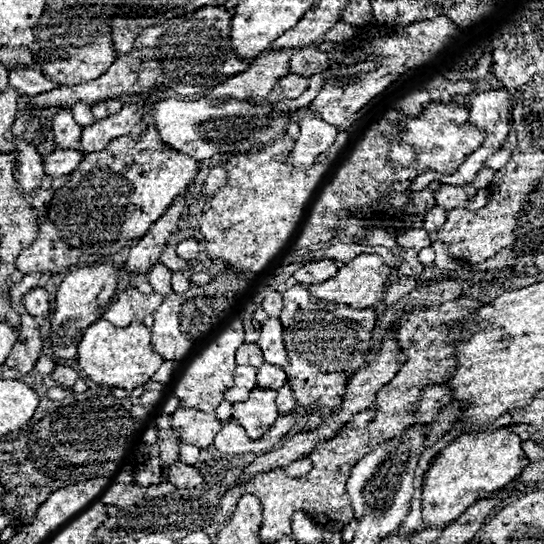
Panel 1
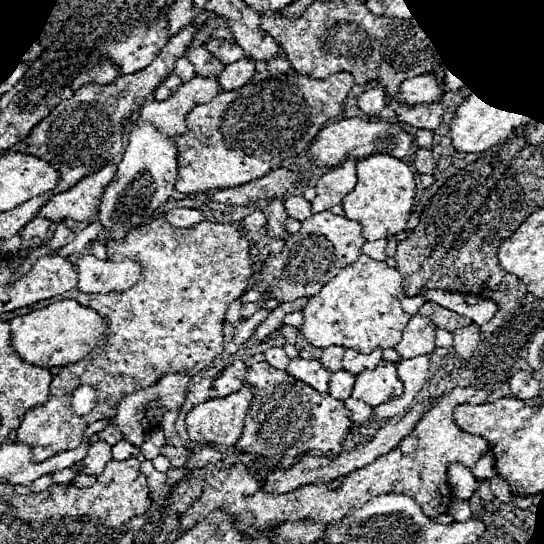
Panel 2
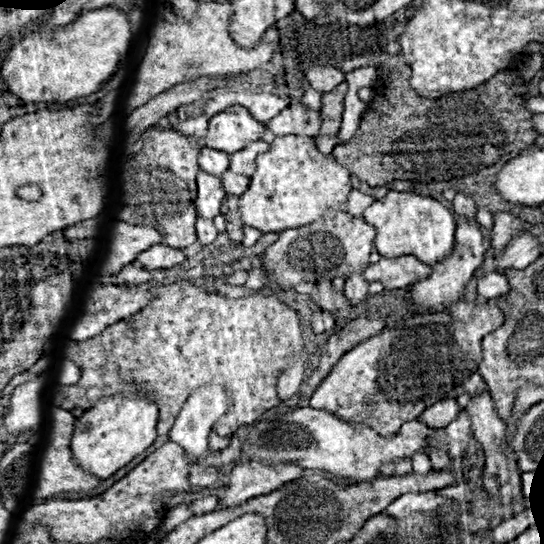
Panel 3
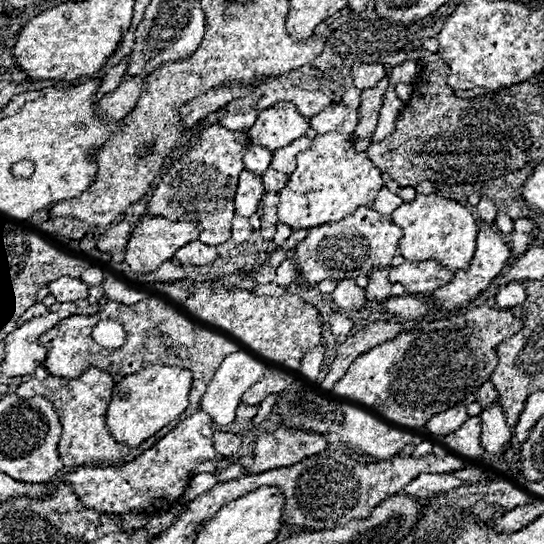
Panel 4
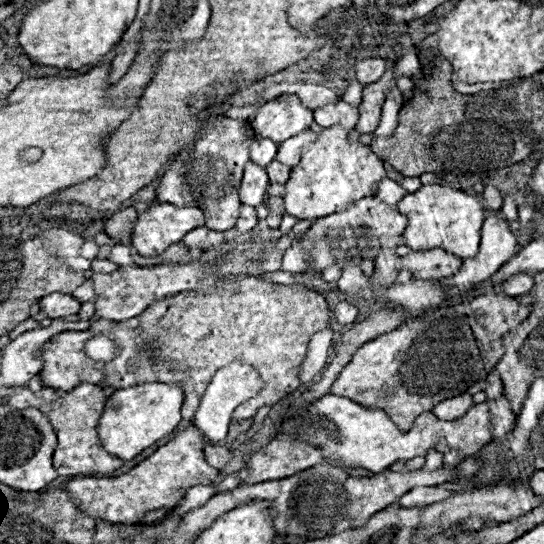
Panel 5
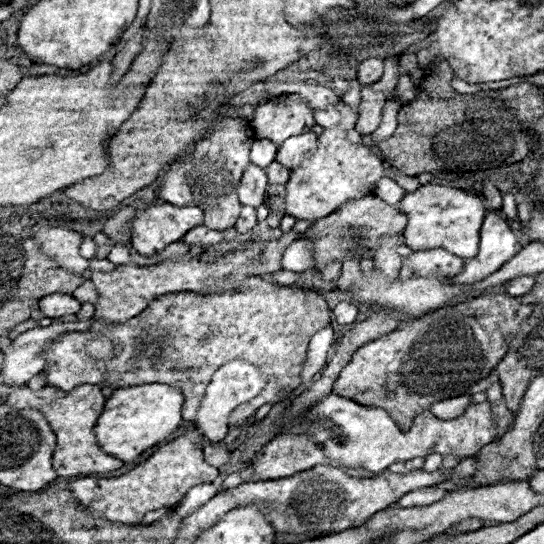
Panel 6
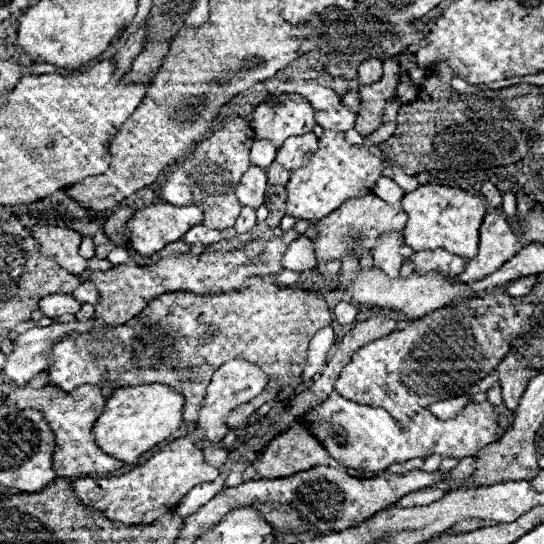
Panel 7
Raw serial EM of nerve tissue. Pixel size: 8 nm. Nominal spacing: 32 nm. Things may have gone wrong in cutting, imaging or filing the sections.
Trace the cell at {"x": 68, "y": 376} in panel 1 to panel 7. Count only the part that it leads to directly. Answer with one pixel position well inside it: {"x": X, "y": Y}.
{"x": 489, "y": 190}

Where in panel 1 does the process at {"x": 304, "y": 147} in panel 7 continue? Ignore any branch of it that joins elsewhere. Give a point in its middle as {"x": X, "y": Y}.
{"x": 244, "y": 380}

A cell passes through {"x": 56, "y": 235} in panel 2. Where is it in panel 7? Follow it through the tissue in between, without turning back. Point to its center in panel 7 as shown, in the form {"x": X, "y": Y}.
{"x": 214, "y": 457}

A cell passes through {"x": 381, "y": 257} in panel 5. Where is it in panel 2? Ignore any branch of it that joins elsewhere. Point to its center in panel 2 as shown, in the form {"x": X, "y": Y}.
{"x": 299, "y": 208}

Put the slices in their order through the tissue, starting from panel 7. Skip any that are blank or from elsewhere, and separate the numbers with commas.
7, 6, 5, 4, 3, 2, 1

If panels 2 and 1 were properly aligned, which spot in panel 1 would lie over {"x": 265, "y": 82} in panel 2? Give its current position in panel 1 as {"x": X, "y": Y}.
{"x": 58, "y": 191}

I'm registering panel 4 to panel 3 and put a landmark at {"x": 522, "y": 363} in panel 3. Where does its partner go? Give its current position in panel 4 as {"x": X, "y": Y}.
{"x": 535, "y": 373}

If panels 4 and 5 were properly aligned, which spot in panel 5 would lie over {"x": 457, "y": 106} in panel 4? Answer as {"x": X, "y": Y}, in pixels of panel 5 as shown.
{"x": 460, "y": 101}

